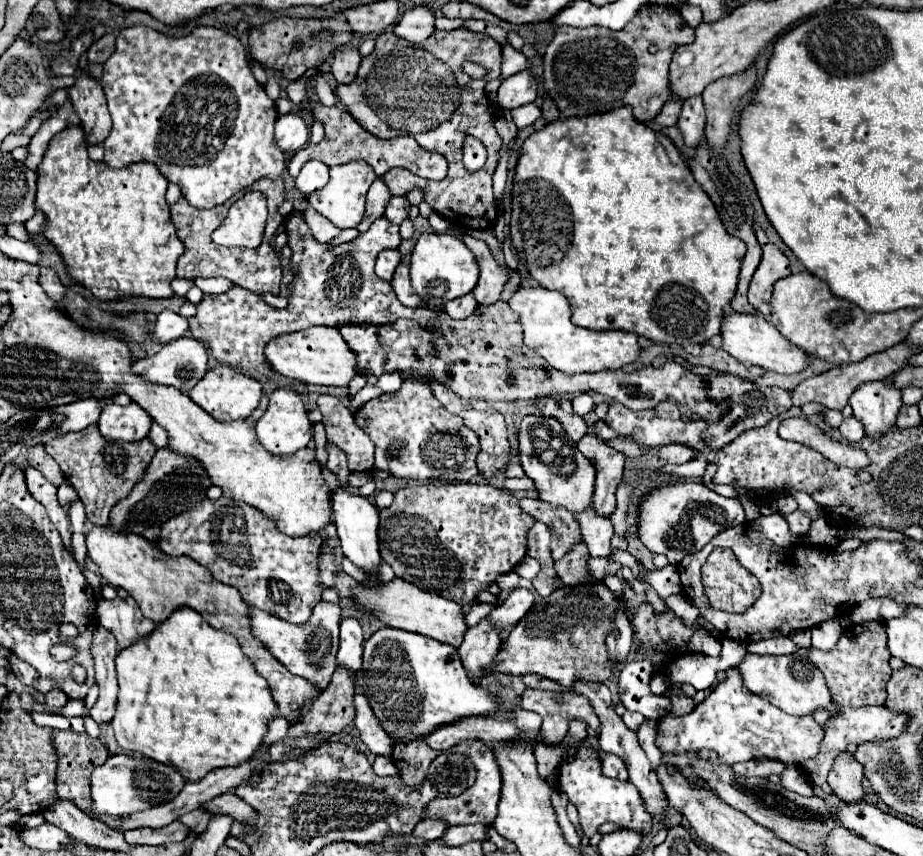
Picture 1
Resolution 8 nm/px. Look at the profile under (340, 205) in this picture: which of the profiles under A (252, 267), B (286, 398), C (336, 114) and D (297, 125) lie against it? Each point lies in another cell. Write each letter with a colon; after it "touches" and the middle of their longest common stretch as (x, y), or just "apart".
A: apart
B: apart
C: touches (357, 160)
D: apart

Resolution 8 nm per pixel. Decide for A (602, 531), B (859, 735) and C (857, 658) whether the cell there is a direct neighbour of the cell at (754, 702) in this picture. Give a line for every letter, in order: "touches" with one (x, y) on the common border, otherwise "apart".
A: apart
B: touches (818, 747)
C: apart

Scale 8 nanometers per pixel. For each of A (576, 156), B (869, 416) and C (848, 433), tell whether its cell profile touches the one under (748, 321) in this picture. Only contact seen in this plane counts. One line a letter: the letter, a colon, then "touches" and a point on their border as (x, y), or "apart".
A: touches (722, 321)
B: apart
C: apart

